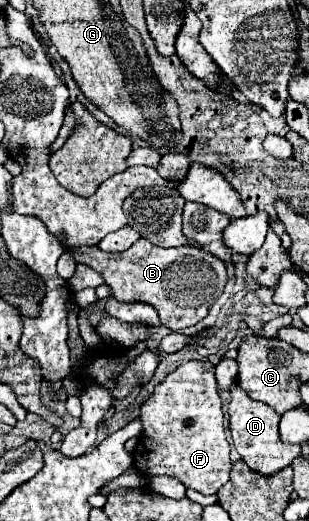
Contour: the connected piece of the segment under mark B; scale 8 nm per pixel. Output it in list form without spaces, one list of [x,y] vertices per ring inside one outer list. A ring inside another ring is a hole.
[[[138,239],[122,253],[104,253],[98,247],[80,247],[72,249],[72,255],[78,263],[98,271],[120,303],[140,301],[152,305],[158,311],[162,325],[170,331],[180,331],[202,321],[208,315],[210,305],[222,295],[228,281],[226,265],[218,257],[194,245],[162,249],[146,239]]]

